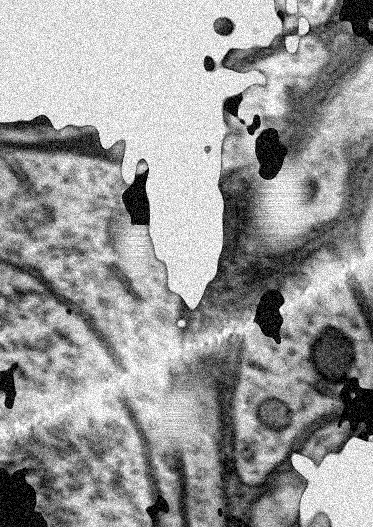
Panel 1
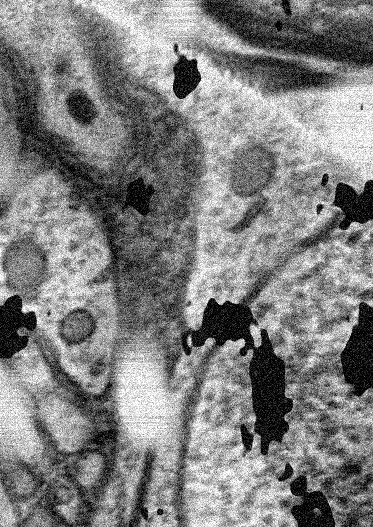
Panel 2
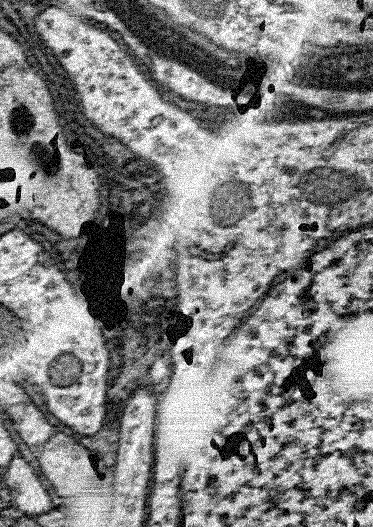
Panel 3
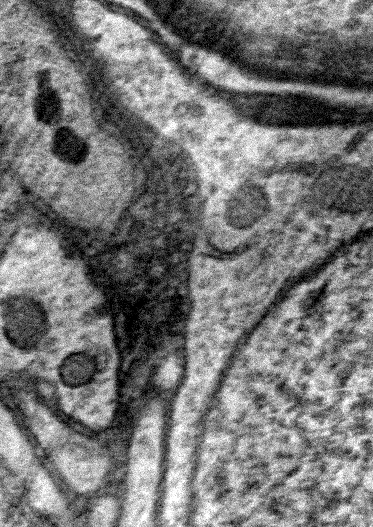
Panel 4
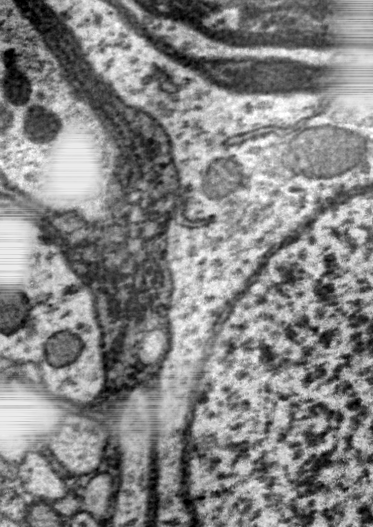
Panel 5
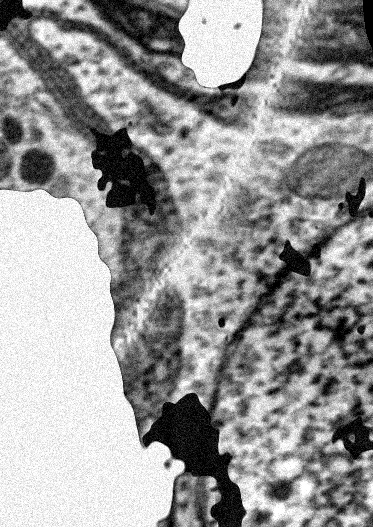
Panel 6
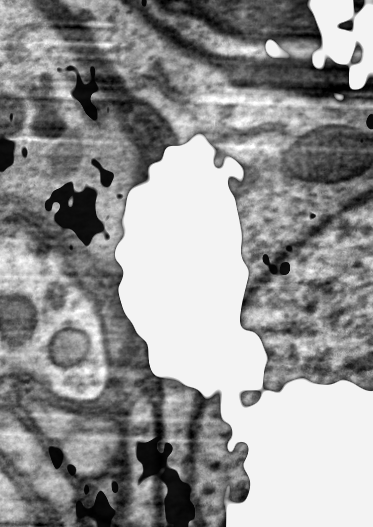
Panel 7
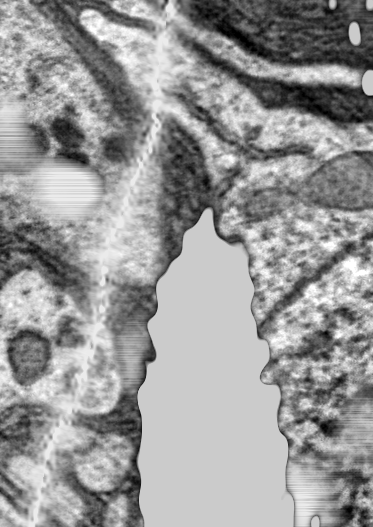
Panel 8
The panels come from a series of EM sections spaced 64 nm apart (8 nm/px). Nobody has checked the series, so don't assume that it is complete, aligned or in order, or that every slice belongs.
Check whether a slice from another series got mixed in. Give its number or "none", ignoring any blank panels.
none

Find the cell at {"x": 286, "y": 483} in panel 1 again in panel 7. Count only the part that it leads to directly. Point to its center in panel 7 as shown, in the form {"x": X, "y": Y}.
{"x": 90, "y": 451}

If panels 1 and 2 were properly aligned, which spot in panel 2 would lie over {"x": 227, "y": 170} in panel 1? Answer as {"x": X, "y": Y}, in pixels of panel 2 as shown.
{"x": 160, "y": 94}

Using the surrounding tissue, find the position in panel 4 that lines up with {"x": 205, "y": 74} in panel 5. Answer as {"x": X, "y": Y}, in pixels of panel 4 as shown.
{"x": 237, "y": 105}

